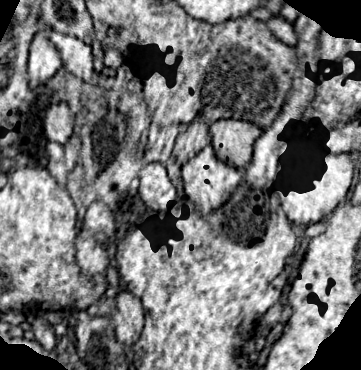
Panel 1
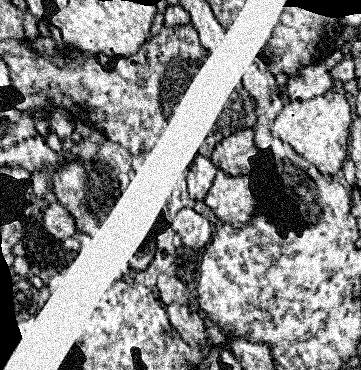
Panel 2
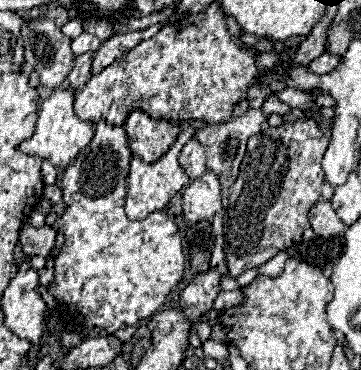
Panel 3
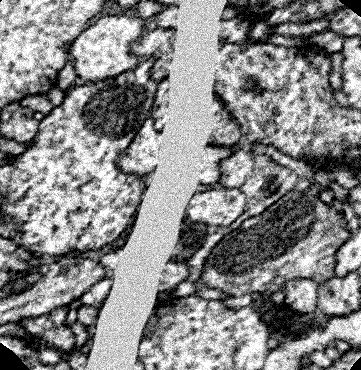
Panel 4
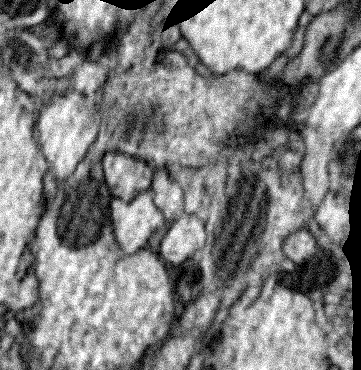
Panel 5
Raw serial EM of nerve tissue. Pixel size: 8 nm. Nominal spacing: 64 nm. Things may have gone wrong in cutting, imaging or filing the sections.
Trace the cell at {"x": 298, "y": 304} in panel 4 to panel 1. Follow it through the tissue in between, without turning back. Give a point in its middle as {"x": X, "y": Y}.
{"x": 59, "y": 123}

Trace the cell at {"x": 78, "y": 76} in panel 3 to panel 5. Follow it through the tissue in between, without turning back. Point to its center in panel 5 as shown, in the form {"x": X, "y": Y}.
{"x": 59, "y": 86}

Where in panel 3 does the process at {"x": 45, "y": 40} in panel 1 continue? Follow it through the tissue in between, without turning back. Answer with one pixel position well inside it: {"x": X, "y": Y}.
{"x": 352, "y": 200}

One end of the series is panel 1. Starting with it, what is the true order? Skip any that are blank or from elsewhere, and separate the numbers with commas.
1, 2, 5, 4, 3

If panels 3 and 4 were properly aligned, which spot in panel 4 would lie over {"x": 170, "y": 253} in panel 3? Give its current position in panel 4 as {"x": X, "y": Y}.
{"x": 117, "y": 217}

